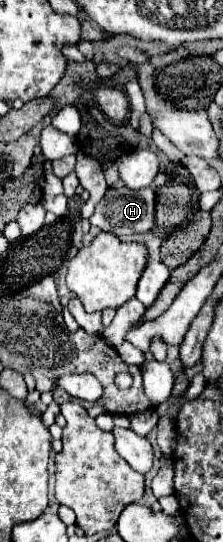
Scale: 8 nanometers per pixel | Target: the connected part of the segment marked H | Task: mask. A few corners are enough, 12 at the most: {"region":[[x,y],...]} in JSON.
{"region":[[108,189],[90,223],[118,237],[154,227],[154,191]]}

